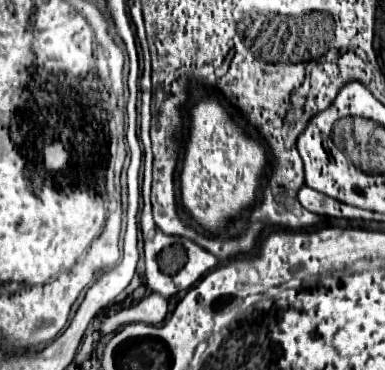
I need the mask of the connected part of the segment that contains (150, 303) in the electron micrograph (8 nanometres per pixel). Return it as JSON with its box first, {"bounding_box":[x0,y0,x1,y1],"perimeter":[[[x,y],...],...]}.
{"bounding_box":[102,295,168,335],"perimeter":[[[148,295],[144,297],[138,305],[124,309],[112,317],[108,317],[102,323],[102,333],[104,335],[114,335],[118,329],[122,329],[128,323],[148,323],[148,325],[160,325],[166,319],[168,313],[168,303],[162,295]]]}

